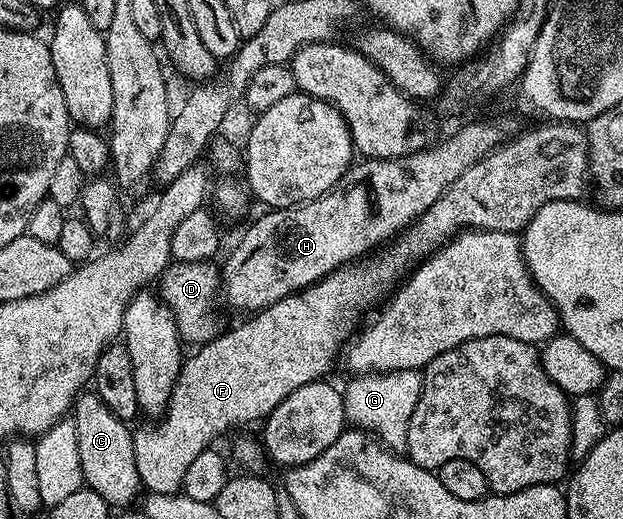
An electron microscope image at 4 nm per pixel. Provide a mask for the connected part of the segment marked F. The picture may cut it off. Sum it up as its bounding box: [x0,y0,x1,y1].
[132,122,590,494]

